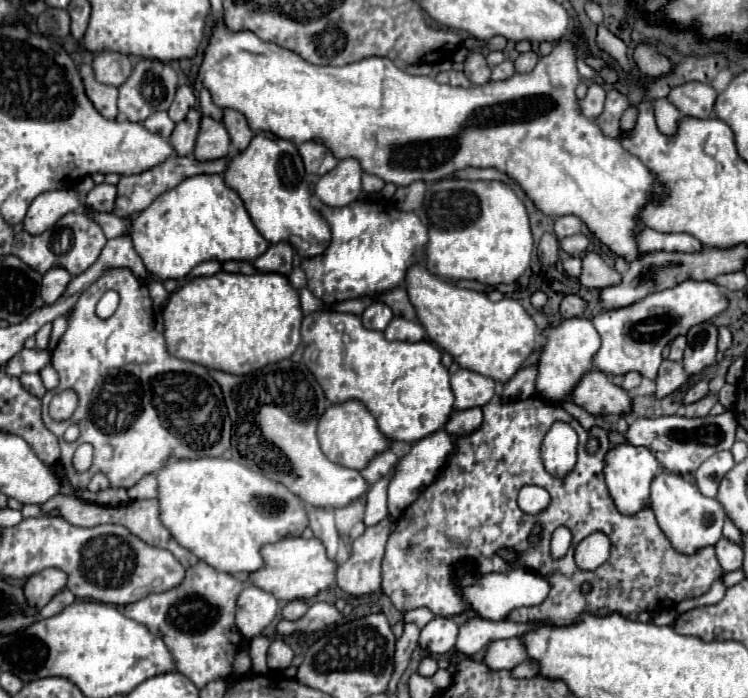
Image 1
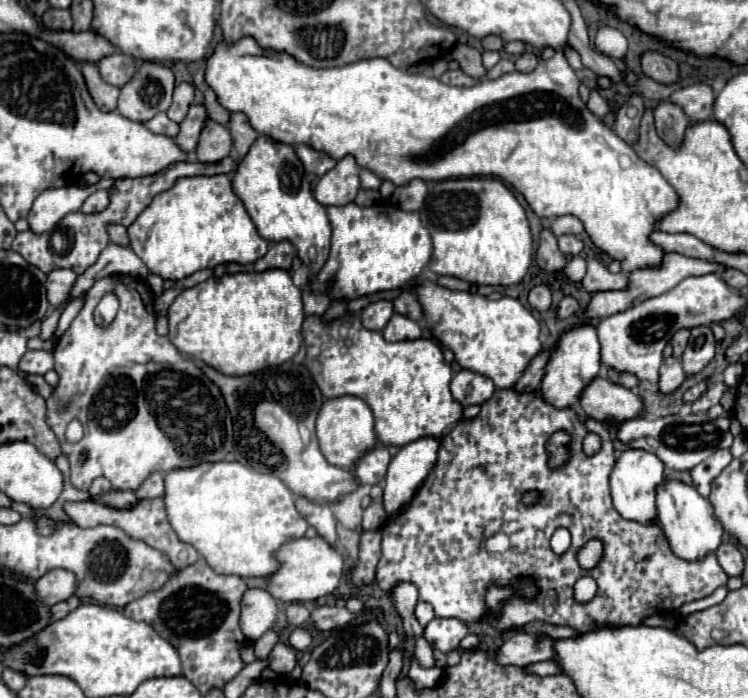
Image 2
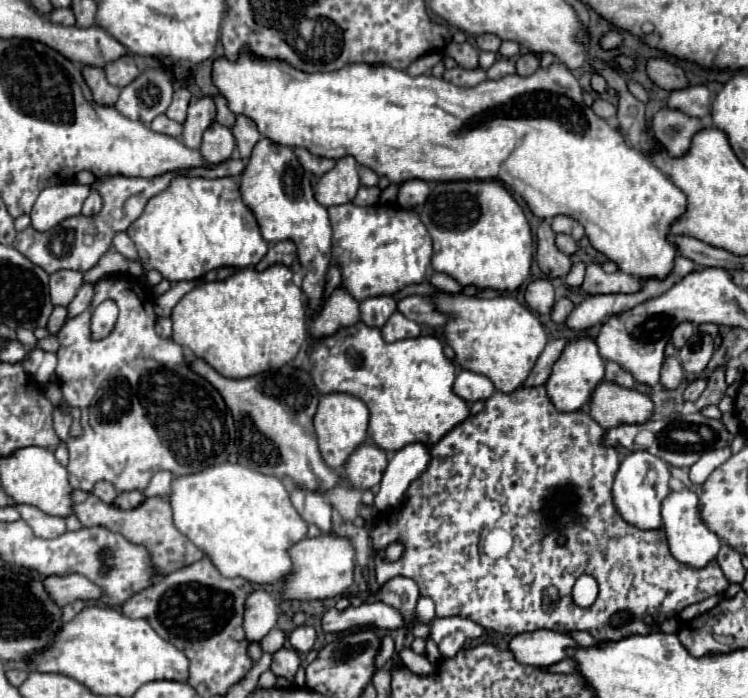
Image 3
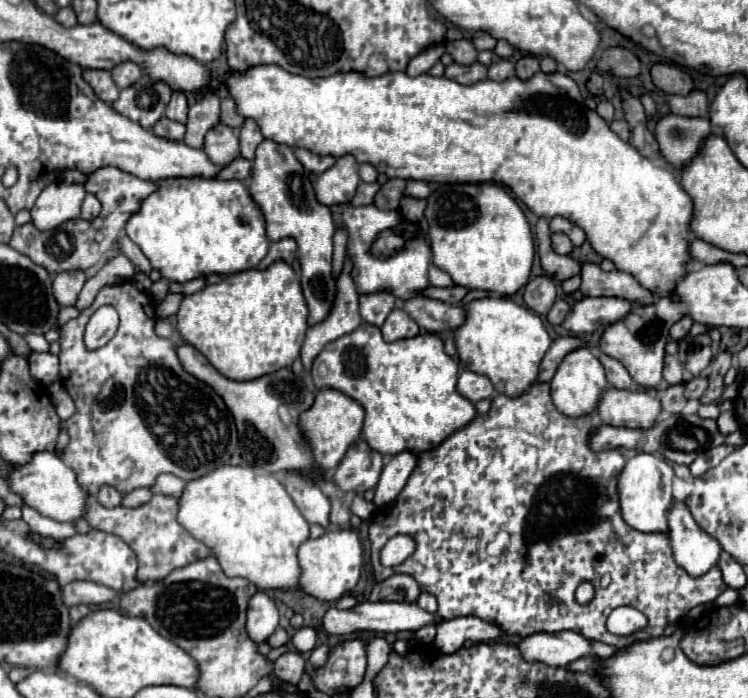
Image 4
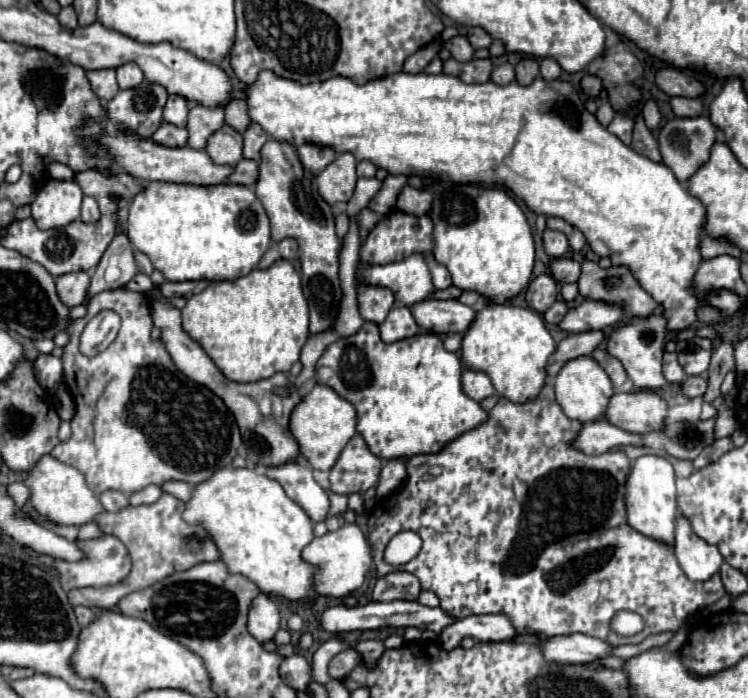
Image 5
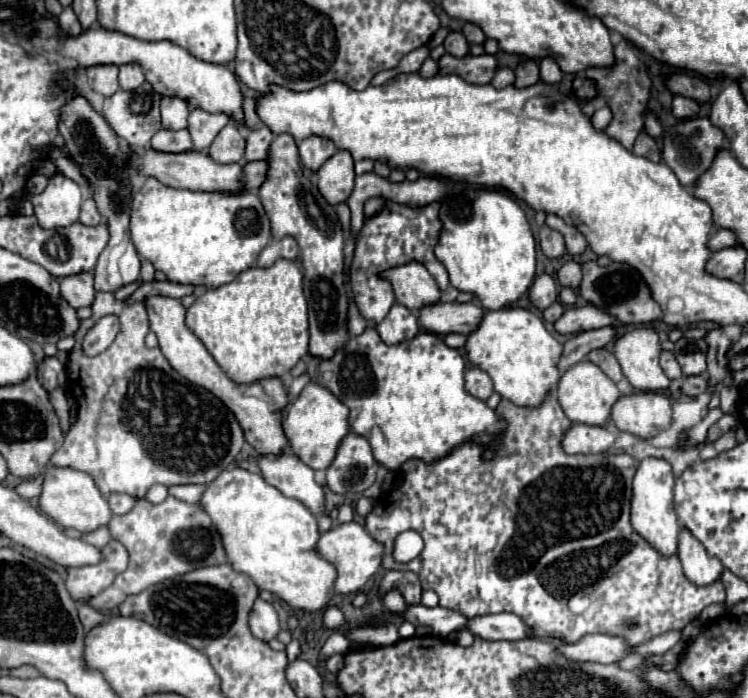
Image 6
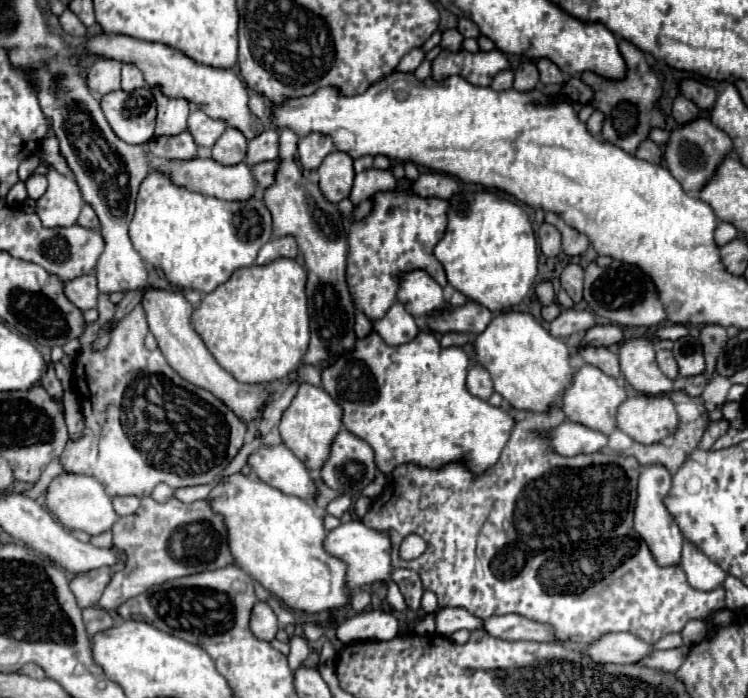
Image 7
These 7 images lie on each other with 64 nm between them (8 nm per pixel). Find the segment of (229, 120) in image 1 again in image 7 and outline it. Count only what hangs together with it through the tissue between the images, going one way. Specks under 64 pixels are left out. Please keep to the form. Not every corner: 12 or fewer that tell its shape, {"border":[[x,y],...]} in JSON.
{"border":[[264,130],[248,142],[248,166],[278,158],[278,132]]}

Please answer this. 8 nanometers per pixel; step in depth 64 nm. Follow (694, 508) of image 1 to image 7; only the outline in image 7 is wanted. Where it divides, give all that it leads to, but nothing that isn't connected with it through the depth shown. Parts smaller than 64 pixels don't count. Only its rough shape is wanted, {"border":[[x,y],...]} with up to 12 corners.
{"border":[[684,540],[680,564],[690,586],[708,592],[726,572]]}

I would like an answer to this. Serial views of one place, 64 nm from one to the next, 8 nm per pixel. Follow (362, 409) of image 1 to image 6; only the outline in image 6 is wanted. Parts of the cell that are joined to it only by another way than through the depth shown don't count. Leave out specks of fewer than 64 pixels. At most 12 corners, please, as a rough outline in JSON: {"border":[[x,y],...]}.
{"border":[[320,384],[290,404],[294,454],[326,470],[350,434],[348,406]]}

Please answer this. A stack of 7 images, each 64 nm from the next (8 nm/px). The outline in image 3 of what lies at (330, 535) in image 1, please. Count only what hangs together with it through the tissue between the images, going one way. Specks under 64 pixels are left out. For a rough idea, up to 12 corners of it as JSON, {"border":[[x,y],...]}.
{"border":[[292,488],[296,512],[332,534],[332,506],[322,494]]}

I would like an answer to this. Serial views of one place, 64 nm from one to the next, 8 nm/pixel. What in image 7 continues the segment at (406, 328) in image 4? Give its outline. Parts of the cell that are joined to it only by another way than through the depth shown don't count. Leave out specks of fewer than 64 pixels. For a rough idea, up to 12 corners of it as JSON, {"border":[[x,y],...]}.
{"border":[[394,302],[374,330],[388,346],[410,342],[418,334],[412,314]]}

